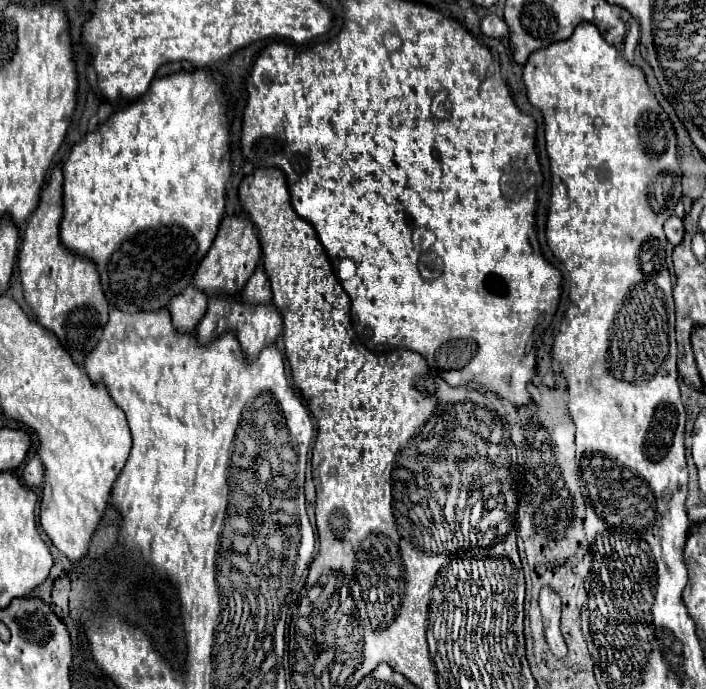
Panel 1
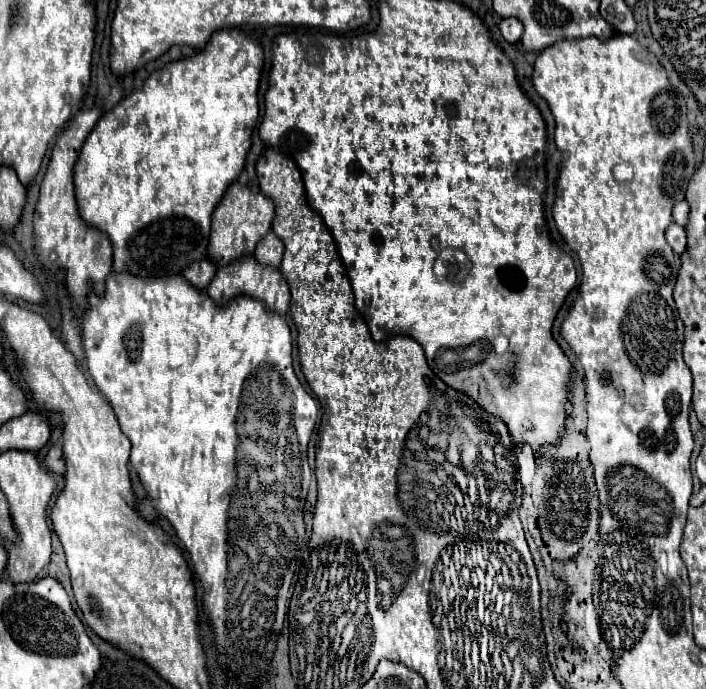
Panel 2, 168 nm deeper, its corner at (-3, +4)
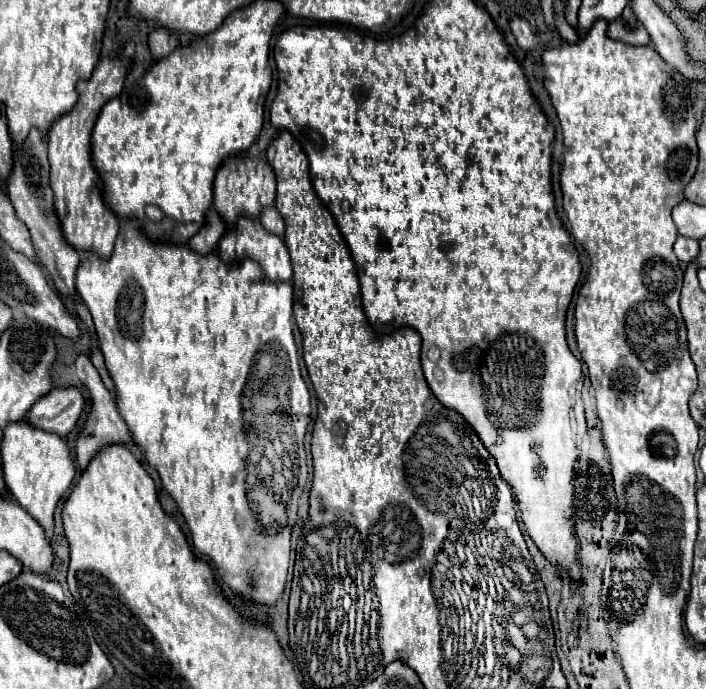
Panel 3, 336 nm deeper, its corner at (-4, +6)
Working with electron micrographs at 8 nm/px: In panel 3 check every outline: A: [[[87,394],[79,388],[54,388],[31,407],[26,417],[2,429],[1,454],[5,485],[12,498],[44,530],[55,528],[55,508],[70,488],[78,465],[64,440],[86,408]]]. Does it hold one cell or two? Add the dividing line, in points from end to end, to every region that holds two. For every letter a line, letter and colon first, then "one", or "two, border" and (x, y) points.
A: two, border (26, 416), (27, 420), (33, 425), (63, 437)

